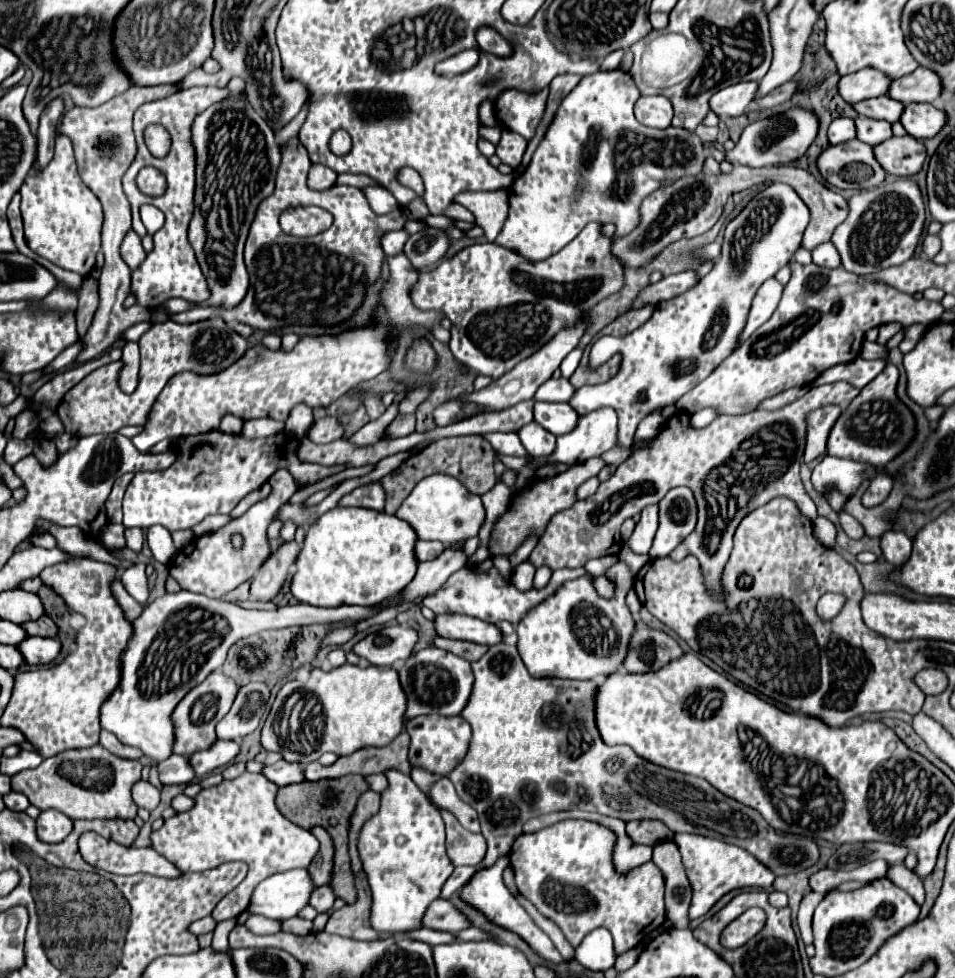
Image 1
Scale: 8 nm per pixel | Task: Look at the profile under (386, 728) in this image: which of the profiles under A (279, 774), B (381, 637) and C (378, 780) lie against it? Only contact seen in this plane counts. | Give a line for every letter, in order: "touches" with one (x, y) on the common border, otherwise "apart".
A: touches (293, 761)
B: touches (381, 666)
C: apart

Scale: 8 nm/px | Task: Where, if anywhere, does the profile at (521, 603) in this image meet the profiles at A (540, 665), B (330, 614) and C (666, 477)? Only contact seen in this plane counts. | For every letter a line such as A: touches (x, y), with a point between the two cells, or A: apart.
A: touches (551, 595)
B: touches (444, 582)
C: touches (568, 567)

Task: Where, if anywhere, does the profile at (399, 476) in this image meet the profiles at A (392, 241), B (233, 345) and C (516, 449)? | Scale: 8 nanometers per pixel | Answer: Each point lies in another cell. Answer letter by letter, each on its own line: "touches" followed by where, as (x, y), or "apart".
A: apart
B: apart
C: touches (489, 444)

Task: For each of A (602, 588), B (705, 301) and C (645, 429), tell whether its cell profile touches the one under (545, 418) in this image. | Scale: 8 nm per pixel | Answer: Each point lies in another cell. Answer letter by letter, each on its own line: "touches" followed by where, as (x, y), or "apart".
A: apart
B: touches (574, 409)
C: apart

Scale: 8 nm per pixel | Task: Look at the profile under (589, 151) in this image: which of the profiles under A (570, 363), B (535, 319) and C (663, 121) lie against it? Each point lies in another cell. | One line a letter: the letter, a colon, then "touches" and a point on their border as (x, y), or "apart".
A: apart
B: touches (549, 255)
C: touches (643, 123)

